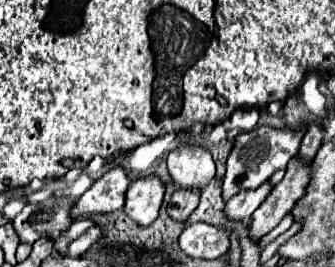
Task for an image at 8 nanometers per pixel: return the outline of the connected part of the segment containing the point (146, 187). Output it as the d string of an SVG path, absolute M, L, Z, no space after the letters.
M157 175L139 177L131 183L125 199L125 213L139 225L151 225L163 203L165 183Z

